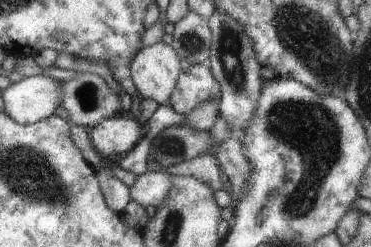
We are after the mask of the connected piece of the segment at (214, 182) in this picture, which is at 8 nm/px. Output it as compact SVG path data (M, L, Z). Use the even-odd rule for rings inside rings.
M201 154L189 161L182 161L176 165L168 165L168 167L160 167L158 163L154 163L150 157L147 158L147 170L164 171L170 175L190 175L198 181L206 183L212 191L223 190L220 181L219 166L215 161L215 157L210 154Z

